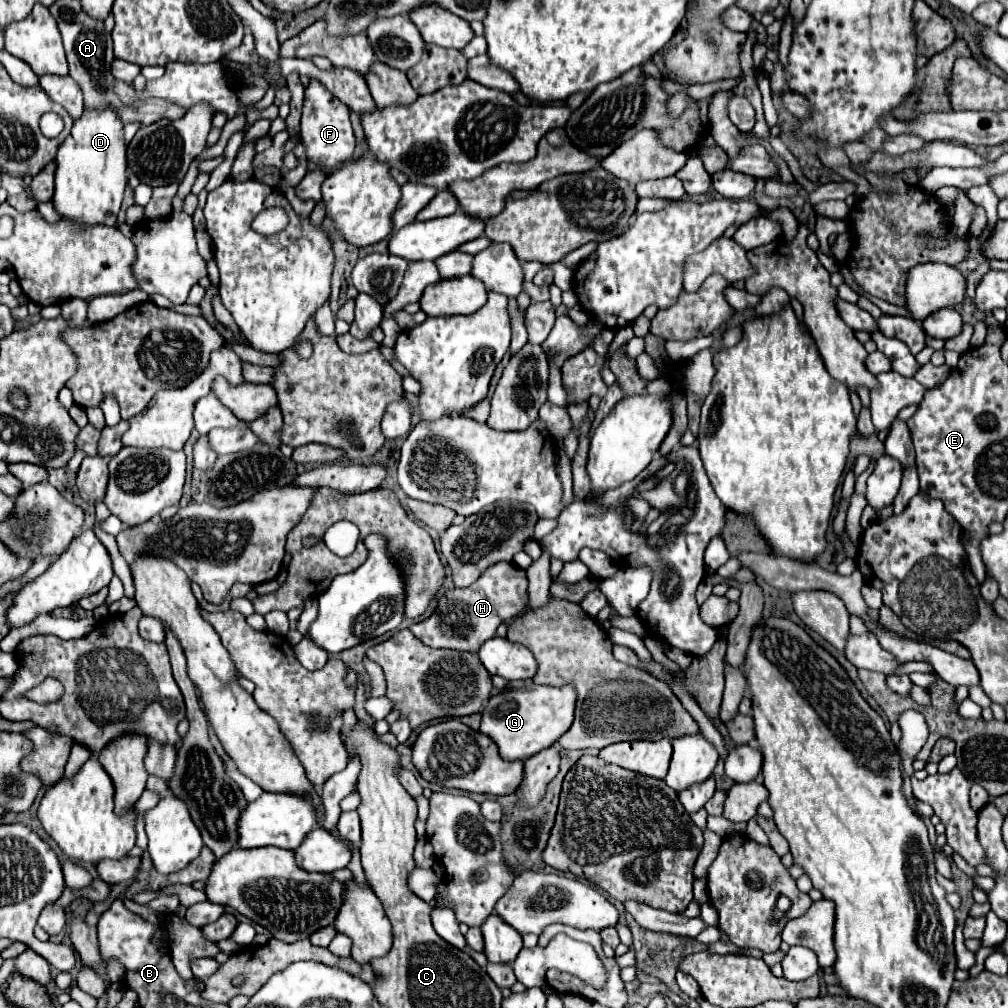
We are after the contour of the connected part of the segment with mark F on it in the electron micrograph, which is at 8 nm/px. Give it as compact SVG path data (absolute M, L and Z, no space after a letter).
M312 80L304 92L300 134L302 134L306 152L308 152L308 160L324 170L338 168L340 164L348 162L354 154L356 136L354 136L354 130L350 124L348 106L344 106L338 98L332 98L332 92L328 92L318 80Z

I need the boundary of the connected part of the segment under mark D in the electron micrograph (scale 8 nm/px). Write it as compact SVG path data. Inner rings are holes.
M84 110L78 120L74 120L72 132L64 144L58 146L56 156L56 192L54 206L64 216L78 224L104 224L116 226L116 216L128 184L128 164L126 164L126 142L124 142L124 122L116 110Z

